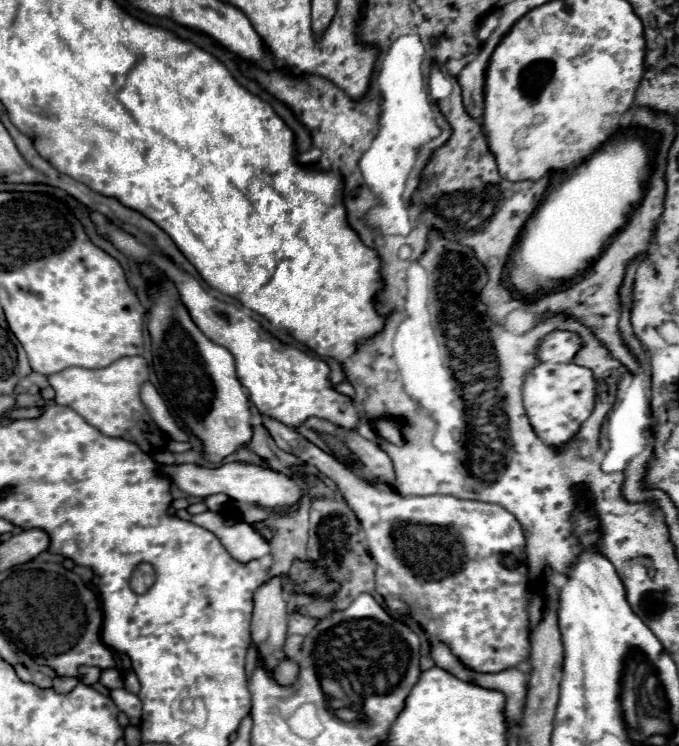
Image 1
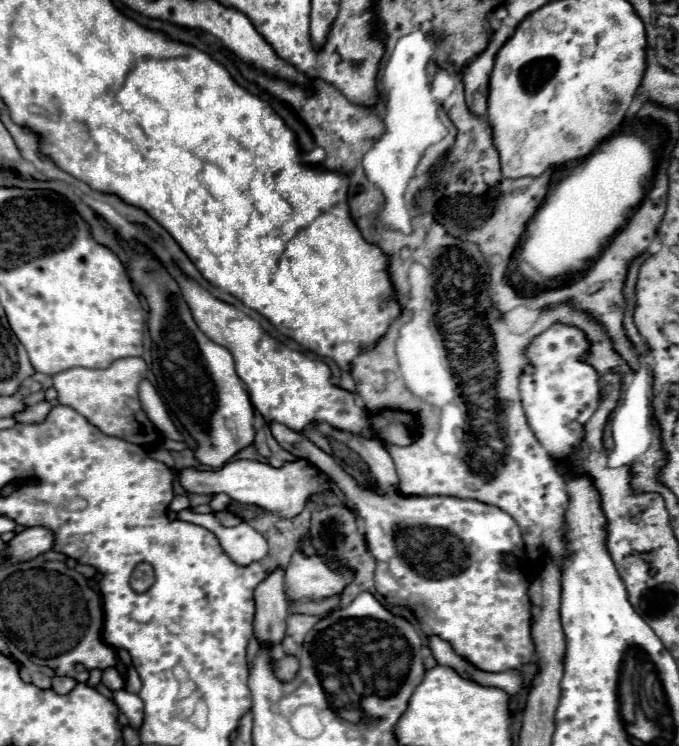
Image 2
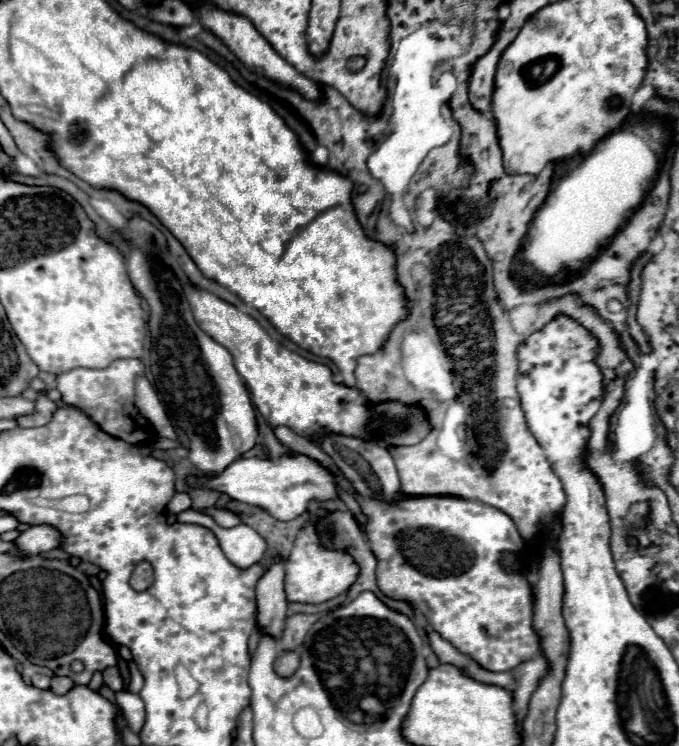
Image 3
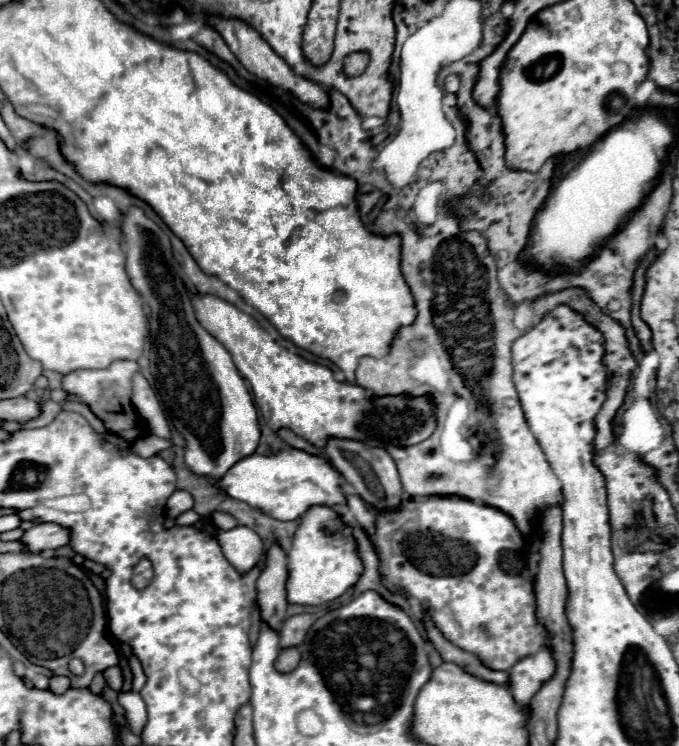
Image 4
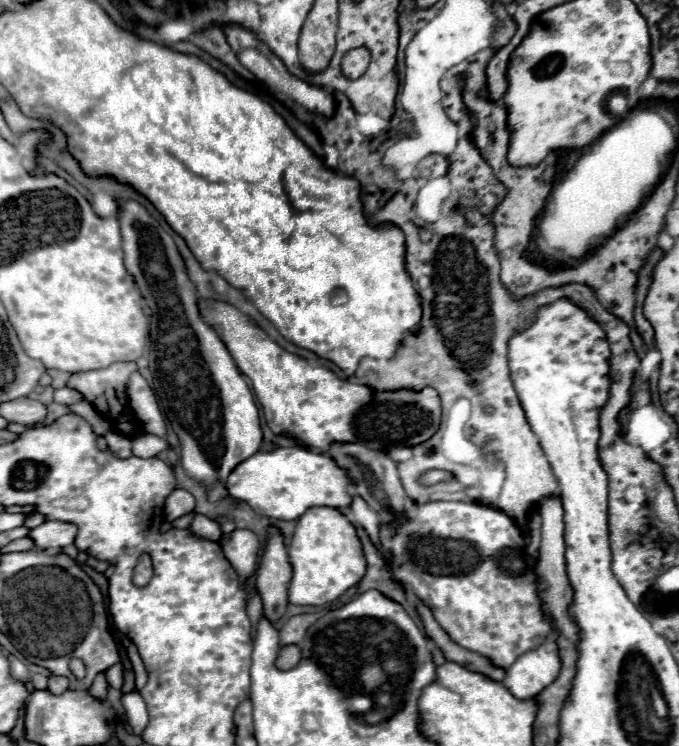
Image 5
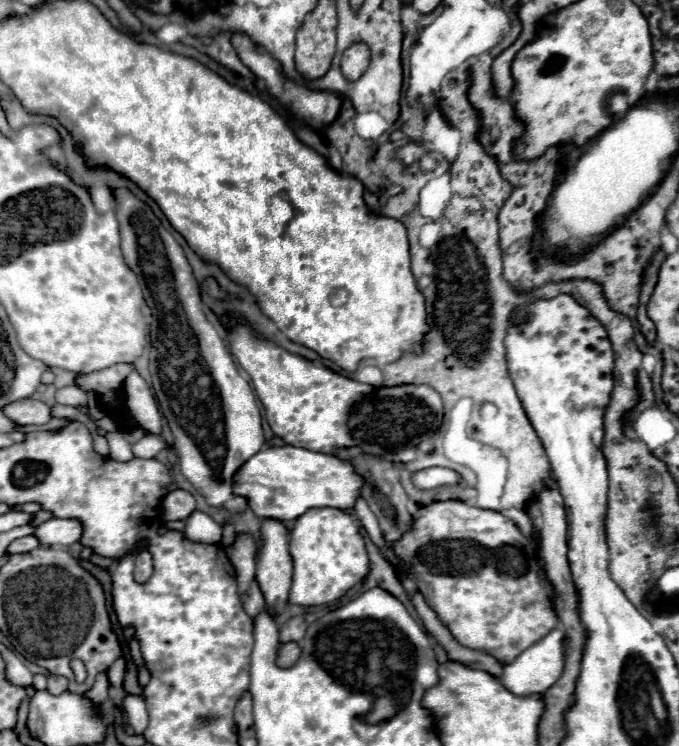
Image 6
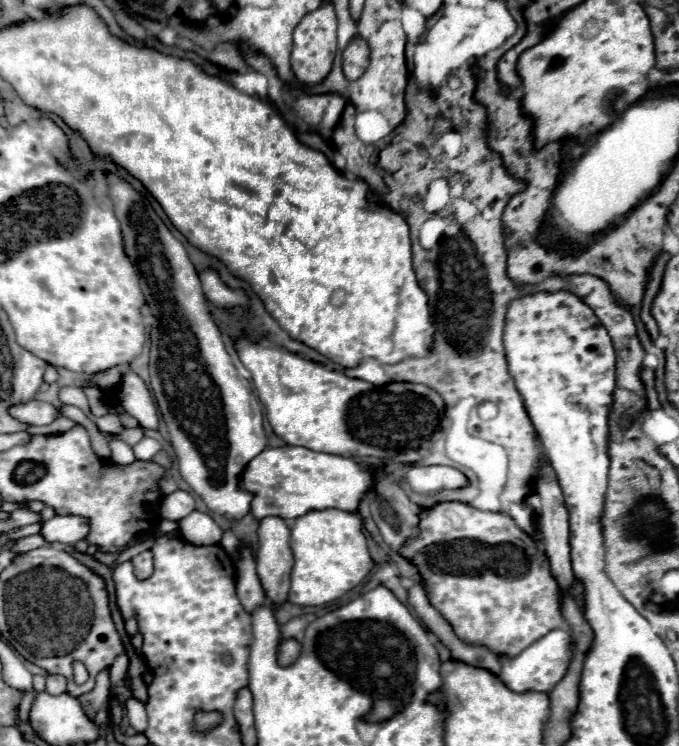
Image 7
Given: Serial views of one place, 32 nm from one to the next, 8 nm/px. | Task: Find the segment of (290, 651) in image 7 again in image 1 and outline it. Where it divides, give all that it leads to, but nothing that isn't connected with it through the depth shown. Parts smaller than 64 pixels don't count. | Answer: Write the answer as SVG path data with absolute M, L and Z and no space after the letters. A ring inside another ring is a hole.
M284 658L276 668L274 668L274 680L280 684L280 686L292 686L296 680L298 680L298 666Z

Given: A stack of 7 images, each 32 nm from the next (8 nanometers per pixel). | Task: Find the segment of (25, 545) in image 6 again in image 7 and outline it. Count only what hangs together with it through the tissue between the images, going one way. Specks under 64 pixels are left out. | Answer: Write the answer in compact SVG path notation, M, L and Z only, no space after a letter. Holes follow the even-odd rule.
M26 536L26 538L20 538L20 540L16 540L14 542L14 546L12 546L12 550L14 552L18 552L18 554L22 554L22 552L30 552L30 550L34 550L34 548L40 548L40 546L44 546L46 542L42 540L42 536Z

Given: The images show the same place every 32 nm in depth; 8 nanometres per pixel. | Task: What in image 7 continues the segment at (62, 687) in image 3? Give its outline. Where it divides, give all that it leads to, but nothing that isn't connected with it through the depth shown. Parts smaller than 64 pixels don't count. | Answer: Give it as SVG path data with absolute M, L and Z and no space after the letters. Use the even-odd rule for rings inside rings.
M48 676L46 678L46 692L48 694L62 694L62 692L66 692L66 678L64 676Z

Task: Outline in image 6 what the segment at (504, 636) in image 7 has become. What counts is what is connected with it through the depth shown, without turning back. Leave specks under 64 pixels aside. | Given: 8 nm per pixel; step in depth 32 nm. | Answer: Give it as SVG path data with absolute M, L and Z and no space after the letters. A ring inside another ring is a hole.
M448 500L418 506L412 512L412 518L410 528L400 536L400 540L386 544L394 550L406 570L400 572L400 576L414 582L426 604L462 646L486 652L500 664L510 664L520 652L538 644L552 628L560 626L550 602L552 586L538 570L538 564L534 566L526 560L526 546L530 540L508 516L466 502Z

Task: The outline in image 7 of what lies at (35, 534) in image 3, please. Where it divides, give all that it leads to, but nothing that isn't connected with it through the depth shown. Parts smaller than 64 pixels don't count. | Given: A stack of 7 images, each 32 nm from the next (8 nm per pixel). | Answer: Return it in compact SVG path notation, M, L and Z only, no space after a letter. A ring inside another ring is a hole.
M54 516L48 522L42 522L40 536L46 542L58 544L76 544L88 534L88 522L80 516Z

